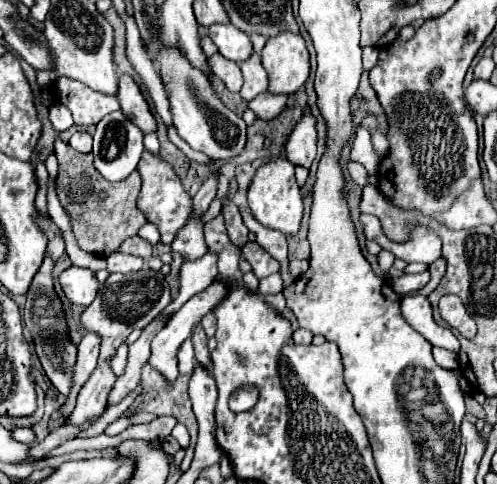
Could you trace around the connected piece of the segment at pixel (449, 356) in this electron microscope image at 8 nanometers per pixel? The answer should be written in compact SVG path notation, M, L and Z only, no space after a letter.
M433 347L432 354L436 363L442 368L452 370L459 367L457 353L440 347Z

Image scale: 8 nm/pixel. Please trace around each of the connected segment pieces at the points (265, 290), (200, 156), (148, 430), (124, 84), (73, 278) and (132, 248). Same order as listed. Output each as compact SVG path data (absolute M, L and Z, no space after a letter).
M274 273L274 275L260 281L260 295L276 295L282 289L284 289L284 285L282 285L280 273Z
M167 127L168 137L190 160L201 164L212 165L212 160L204 153L193 150L177 133L174 127Z
M156 417L156 419L150 421L150 423L130 425L130 427L124 429L120 435L114 435L114 437L120 437L120 443L122 443L124 439L132 439L132 437L160 441L160 439L164 439L166 435L170 435L170 431L174 429L174 425L176 425L176 419L174 419L174 417Z
M130 75L120 77L120 87L118 87L118 99L120 99L120 109L122 113L132 119L134 125L138 125L144 133L156 131L156 119L150 113L150 107L136 85L136 81Z
M74 265L60 275L60 285L72 305L84 305L84 307L86 307L86 301L92 303L100 287L96 275L90 269L82 269Z
M136 235L136 237L130 237L130 239L122 245L122 249L120 249L120 251L128 253L128 255L142 257L142 259L150 259L150 257L152 257L152 245L150 245L148 241L140 239L138 235Z

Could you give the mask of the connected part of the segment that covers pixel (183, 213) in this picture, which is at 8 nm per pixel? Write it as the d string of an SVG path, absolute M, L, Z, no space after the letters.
M144 151L142 159L138 163L138 171L142 175L142 191L138 195L138 209L146 215L146 219L150 223L154 223L158 227L160 243L170 245L174 241L176 233L188 223L188 219L192 215L192 197L180 183L180 177L172 169L172 165L164 163L164 159L160 159L158 155L152 155L150 151Z

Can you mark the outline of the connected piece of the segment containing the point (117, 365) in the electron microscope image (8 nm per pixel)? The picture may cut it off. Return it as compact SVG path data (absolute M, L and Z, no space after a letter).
M122 345L122 347L116 351L114 359L112 359L112 369L114 369L114 373L116 373L116 375L122 375L124 369L126 369L126 363L128 363L128 347Z

